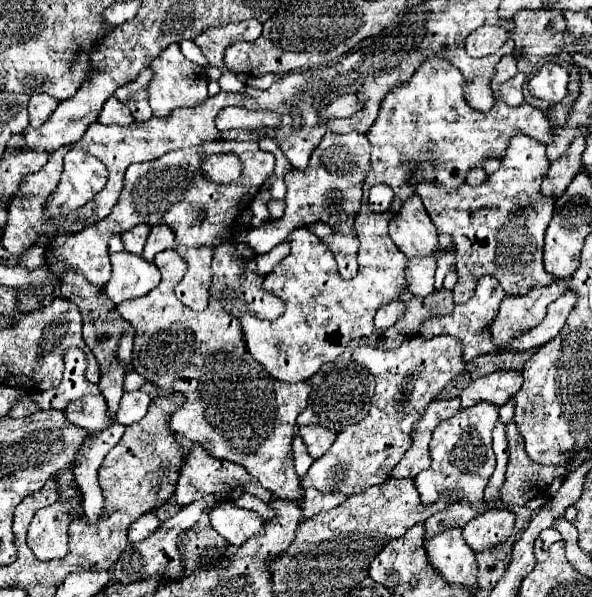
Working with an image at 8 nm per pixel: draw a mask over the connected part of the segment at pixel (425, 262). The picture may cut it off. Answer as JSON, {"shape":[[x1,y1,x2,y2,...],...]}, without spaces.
{"shape":[[415,258,415,260,409,260,407,282,409,282,409,290,415,296,429,296,431,292,435,292,435,286,433,286,435,266,437,266,435,258,419,258,419,260]]}

